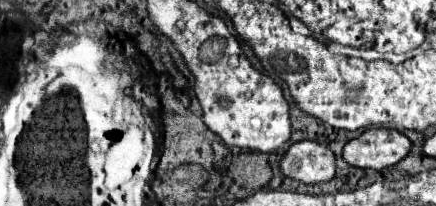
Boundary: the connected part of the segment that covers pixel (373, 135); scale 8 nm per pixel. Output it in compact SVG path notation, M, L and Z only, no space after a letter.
M368 129L346 143L342 157L364 169L384 169L402 161L412 149L410 139L394 129Z

